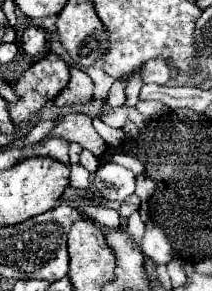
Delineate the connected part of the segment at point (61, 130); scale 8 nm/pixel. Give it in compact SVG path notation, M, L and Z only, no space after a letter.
M66 115L50 133L54 137L62 137L68 141L76 141L84 149L92 151L96 157L104 155L106 143L104 139L96 133L92 119L88 115Z

